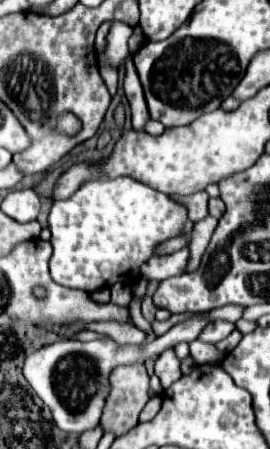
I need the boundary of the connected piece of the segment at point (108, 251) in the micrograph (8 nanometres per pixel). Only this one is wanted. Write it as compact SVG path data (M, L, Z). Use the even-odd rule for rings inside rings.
M130 177L116 179L92 179L86 181L70 199L56 201L48 215L48 227L52 231L54 255L50 259L52 279L70 289L82 289L92 293L96 289L112 287L114 283L130 285L140 279L140 265L156 255L156 247L182 235L182 225L188 219L188 209L174 201L170 195L160 193L148 185L142 185Z

